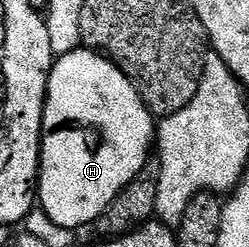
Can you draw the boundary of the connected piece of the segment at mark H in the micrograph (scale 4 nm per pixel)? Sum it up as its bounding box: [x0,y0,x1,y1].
[38,49,154,229]

